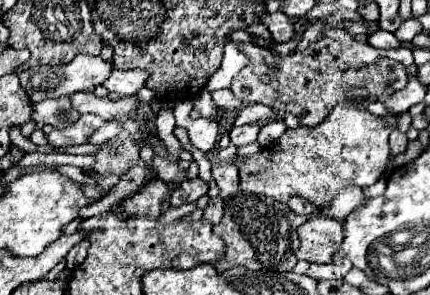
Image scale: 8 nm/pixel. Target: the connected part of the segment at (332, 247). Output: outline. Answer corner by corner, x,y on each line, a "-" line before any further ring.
310,215
306,223
298,227
300,251
298,259
310,263
330,263
344,241
344,223
330,215

